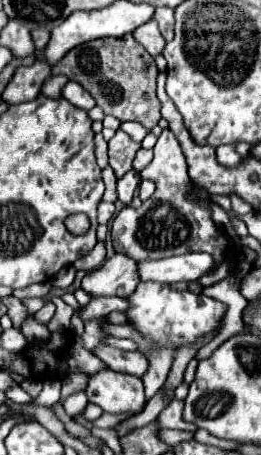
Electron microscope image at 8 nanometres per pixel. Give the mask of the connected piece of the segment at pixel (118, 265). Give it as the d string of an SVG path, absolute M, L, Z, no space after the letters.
M114 253L110 259L104 261L102 267L88 273L82 279L82 289L86 289L92 297L96 295L120 295L128 297L134 293L136 285L140 283L138 263L132 261L128 255Z

